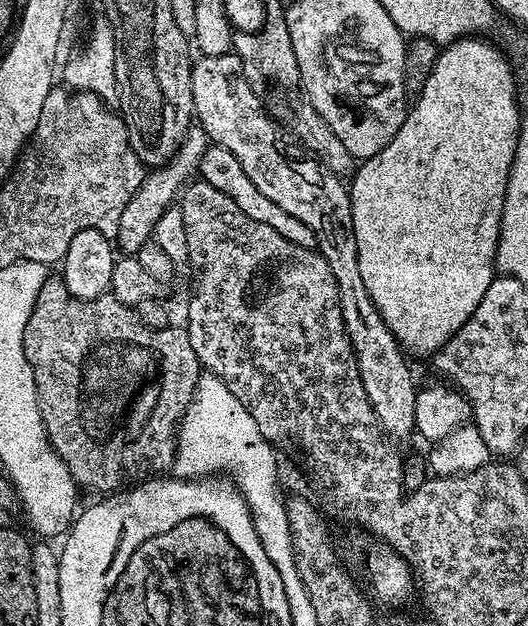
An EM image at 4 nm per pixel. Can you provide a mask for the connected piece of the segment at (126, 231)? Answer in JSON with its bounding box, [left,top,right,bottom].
[114,126,209,253]

